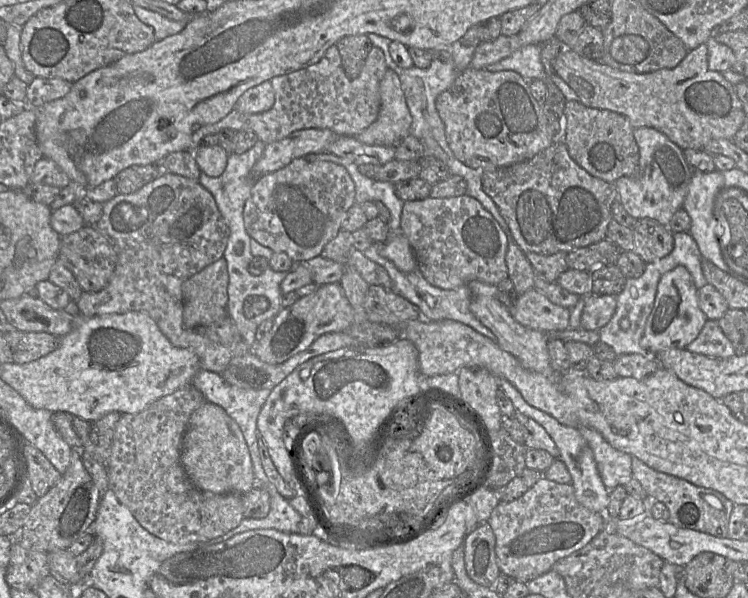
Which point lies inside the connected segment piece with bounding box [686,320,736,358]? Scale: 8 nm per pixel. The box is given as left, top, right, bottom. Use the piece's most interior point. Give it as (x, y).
(711, 341)

